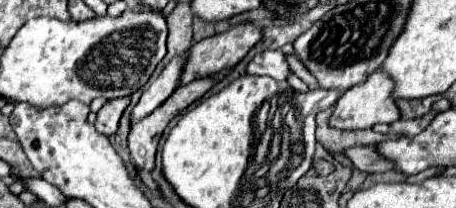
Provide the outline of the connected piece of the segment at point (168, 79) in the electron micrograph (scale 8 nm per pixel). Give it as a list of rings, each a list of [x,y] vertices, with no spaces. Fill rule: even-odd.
[[[184,55],[172,59],[164,71],[160,73],[160,77],[156,79],[156,83],[152,83],[144,95],[140,97],[140,101],[136,103],[136,107],[130,113],[130,121],[136,123],[140,119],[144,119],[146,115],[150,115],[156,107],[160,107],[178,87],[178,79],[180,79],[180,71],[182,71],[182,63],[184,63]]]

